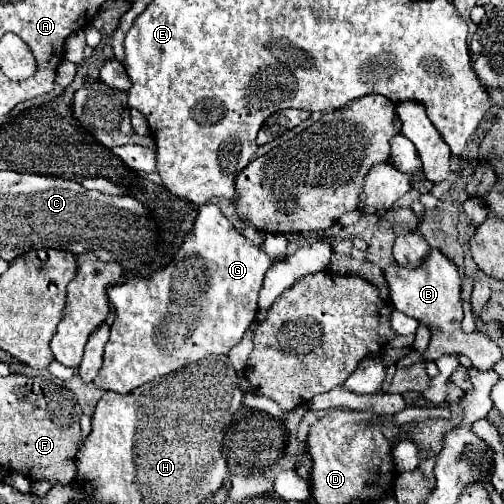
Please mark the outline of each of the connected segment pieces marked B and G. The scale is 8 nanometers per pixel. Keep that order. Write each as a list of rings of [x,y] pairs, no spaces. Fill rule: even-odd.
[[[433,248],[425,256],[423,262],[425,264],[409,268],[409,266],[401,266],[395,260],[391,260],[389,268],[385,270],[391,304],[399,312],[419,320],[421,324],[427,324],[433,334],[429,348],[425,352],[411,352],[411,358],[405,362],[401,360],[399,366],[409,366],[409,364],[415,364],[421,360],[437,360],[443,354],[459,352],[459,354],[467,356],[477,370],[491,370],[491,366],[497,360],[501,360],[501,348],[497,344],[493,344],[482,332],[465,333],[461,330],[463,308],[461,308],[461,278],[459,278],[457,266],[449,258],[445,258],[437,248]]]
[[[217,204],[199,206],[189,238],[185,238],[175,260],[165,270],[149,278],[135,276],[107,290],[117,316],[111,324],[111,338],[105,344],[103,366],[95,386],[129,394],[153,378],[205,356],[227,354],[255,320],[263,276],[278,261],[239,234]]]

